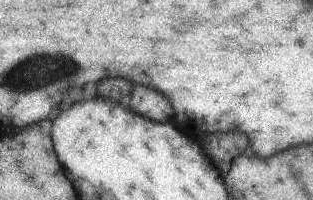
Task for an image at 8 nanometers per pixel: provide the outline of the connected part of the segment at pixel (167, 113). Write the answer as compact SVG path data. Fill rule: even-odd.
M138 85L134 89L132 109L136 109L145 117L161 123L172 122L174 115L176 115L170 99L162 91L146 87L146 85Z

